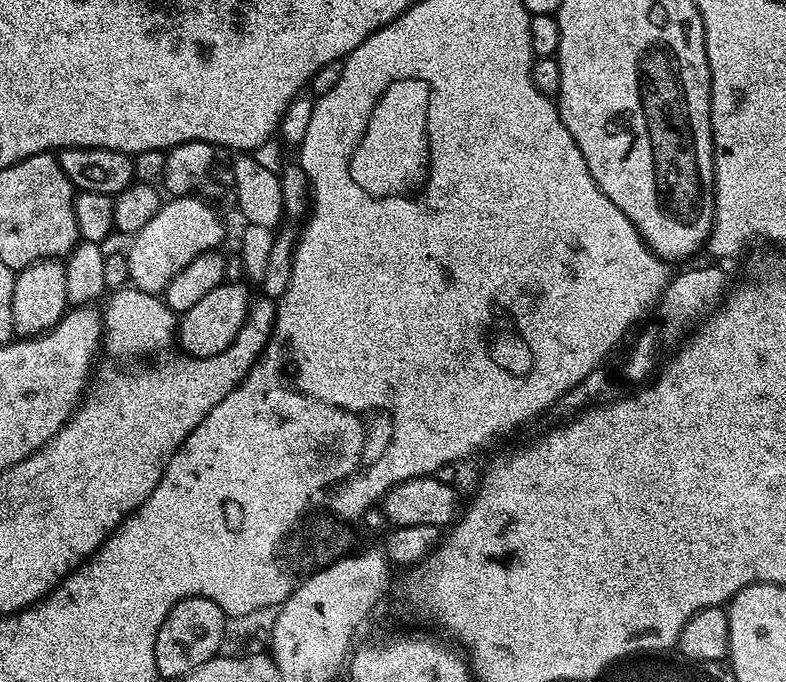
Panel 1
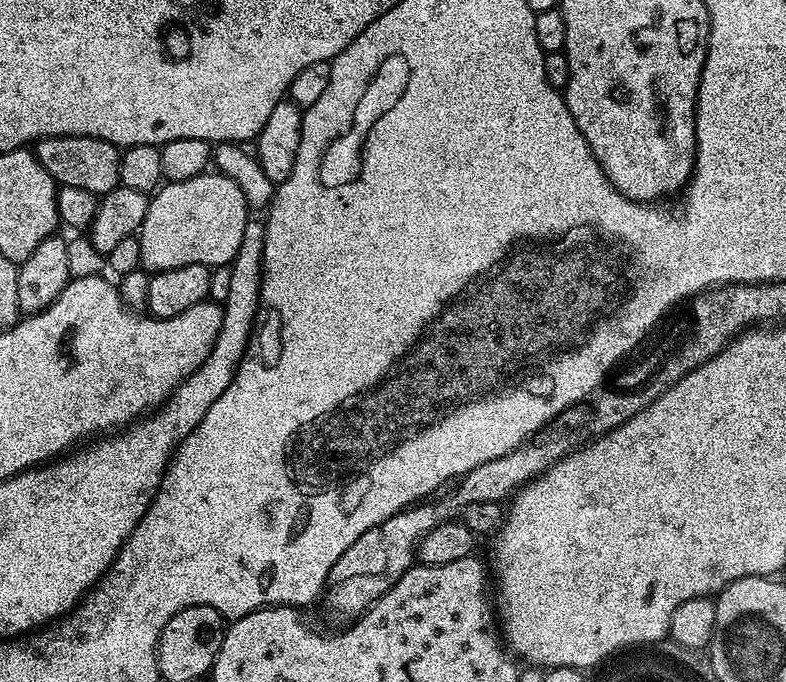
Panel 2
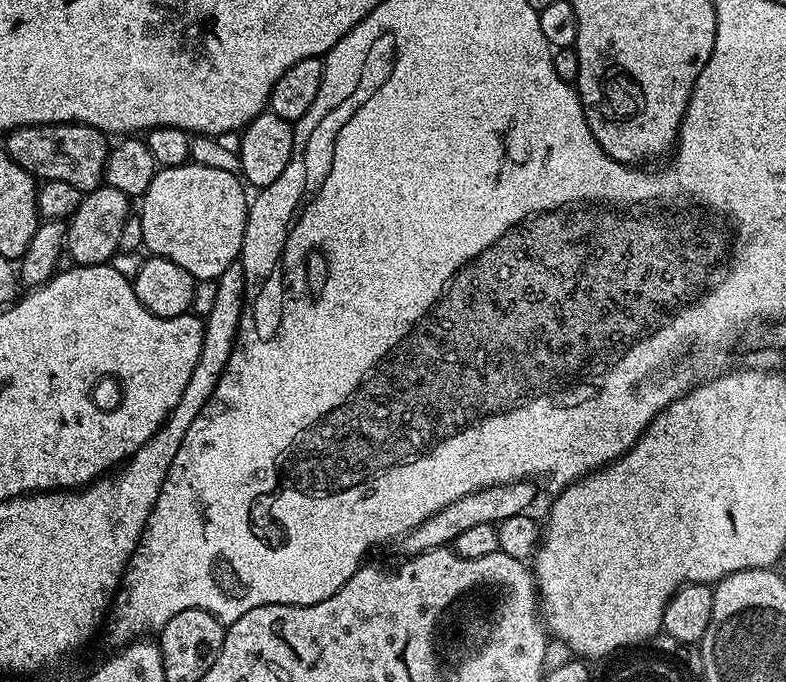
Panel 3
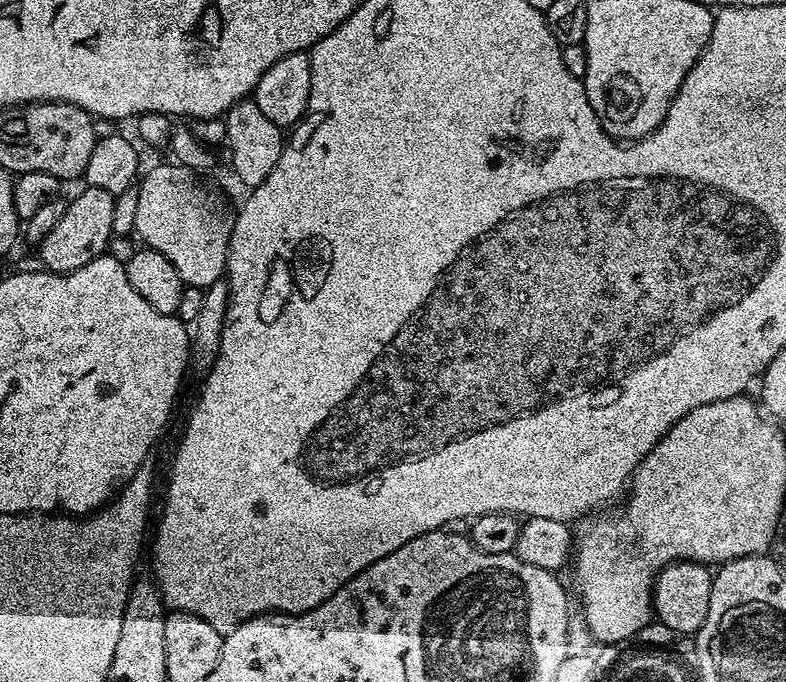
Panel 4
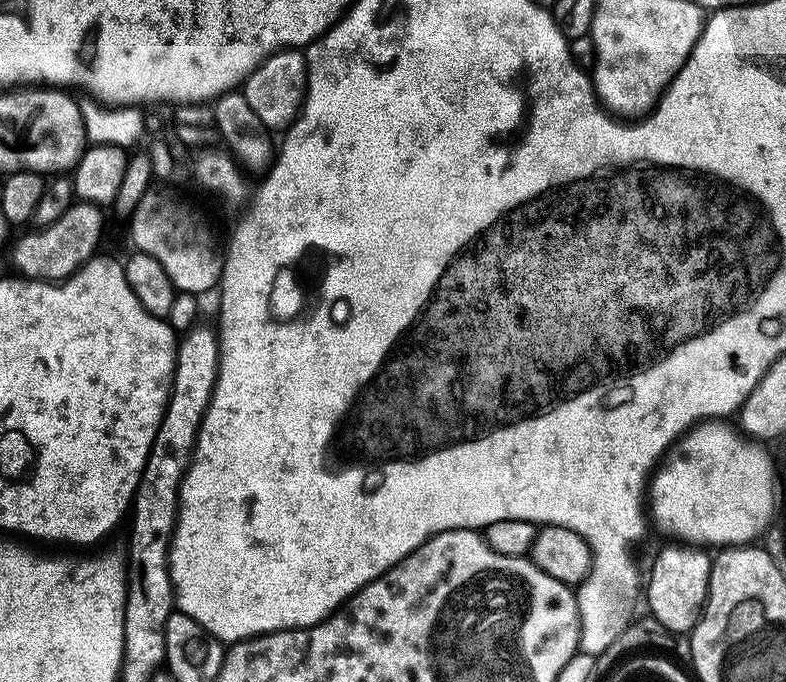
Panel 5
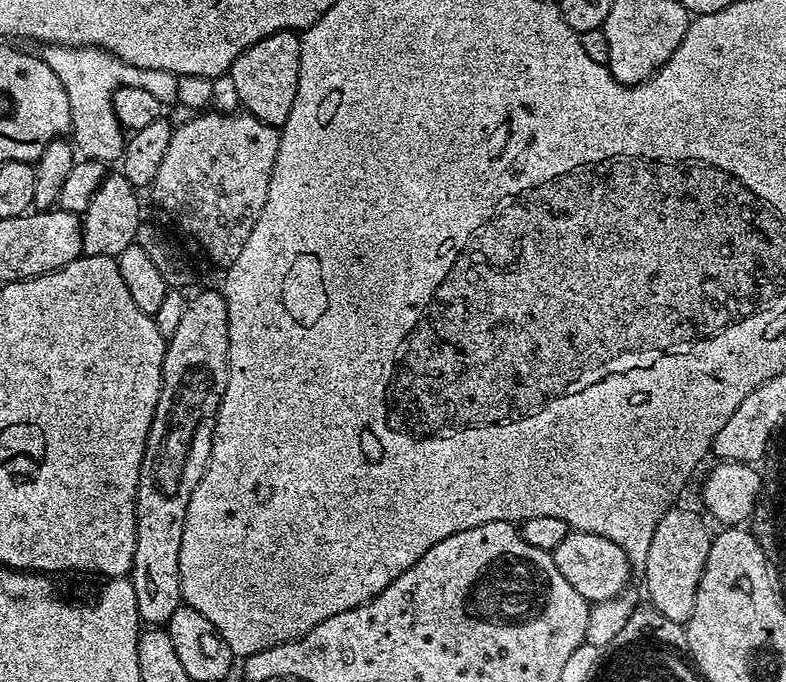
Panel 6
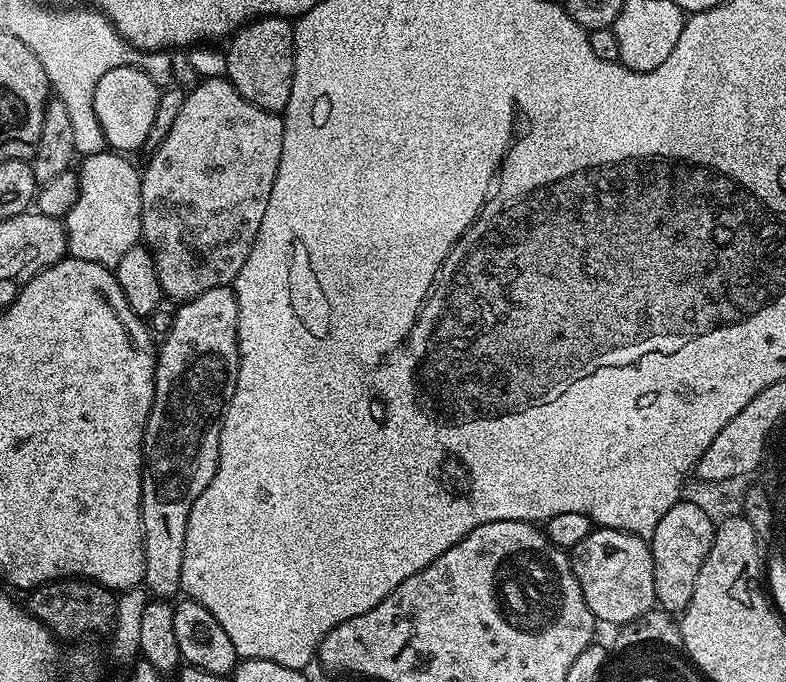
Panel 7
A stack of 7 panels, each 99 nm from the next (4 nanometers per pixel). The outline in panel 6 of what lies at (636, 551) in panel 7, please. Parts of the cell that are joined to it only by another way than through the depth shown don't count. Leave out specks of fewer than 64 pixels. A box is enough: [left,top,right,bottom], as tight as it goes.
[552,530,634,602]

